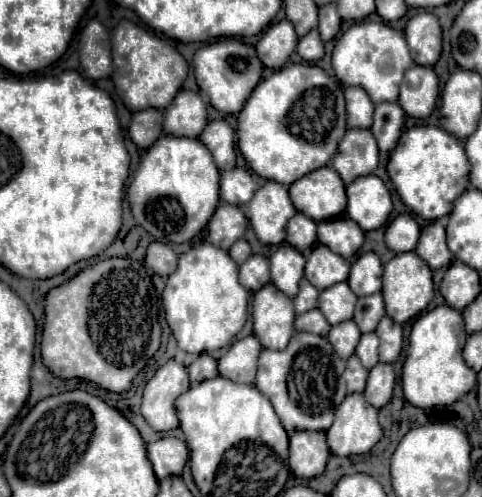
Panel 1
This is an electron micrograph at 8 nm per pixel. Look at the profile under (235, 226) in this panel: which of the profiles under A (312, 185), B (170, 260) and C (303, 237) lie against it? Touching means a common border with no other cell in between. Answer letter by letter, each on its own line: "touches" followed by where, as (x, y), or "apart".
A: apart
B: apart
C: apart

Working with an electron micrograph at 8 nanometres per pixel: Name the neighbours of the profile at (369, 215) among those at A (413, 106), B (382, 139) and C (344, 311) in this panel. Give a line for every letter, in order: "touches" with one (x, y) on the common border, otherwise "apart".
A: apart
B: apart
C: apart

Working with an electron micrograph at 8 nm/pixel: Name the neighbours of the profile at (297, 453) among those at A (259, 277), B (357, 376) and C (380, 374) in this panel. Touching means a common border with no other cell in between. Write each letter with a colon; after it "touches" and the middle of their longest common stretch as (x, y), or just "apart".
A: apart
B: apart
C: apart

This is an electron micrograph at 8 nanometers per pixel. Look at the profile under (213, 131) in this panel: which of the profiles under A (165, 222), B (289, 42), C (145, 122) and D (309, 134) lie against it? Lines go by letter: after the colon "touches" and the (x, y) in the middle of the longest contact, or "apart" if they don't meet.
A: touches (210, 153)
B: apart
C: apart
D: touches (235, 139)

